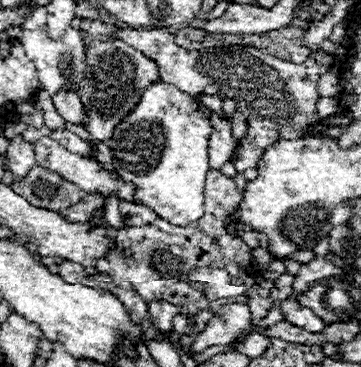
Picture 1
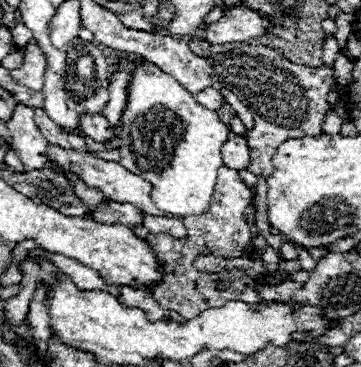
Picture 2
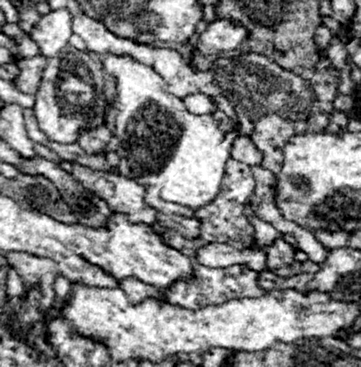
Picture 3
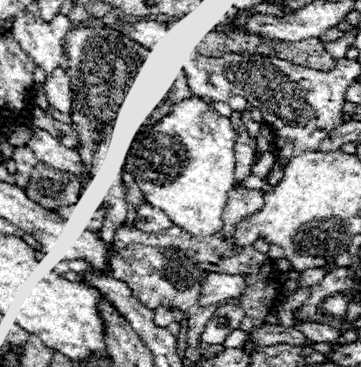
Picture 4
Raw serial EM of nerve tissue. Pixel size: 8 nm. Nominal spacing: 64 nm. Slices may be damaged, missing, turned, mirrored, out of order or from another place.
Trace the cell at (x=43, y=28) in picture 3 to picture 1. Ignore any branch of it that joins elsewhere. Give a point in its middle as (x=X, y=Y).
(x=62, y=10)

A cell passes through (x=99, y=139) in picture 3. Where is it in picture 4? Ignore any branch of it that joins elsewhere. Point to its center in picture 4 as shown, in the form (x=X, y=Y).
(x=59, y=90)

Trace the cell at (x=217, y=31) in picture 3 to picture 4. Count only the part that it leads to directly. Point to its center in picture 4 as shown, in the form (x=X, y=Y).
(x=317, y=19)

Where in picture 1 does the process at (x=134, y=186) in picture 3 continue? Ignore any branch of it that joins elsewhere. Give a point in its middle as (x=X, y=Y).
(x=89, y=175)

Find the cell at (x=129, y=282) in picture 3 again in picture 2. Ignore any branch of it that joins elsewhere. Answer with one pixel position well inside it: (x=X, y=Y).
(x=129, y=299)

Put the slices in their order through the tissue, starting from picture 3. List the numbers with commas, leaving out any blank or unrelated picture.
3, 2, 1, 4

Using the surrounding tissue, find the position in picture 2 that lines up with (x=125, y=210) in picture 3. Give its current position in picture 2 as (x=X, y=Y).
(x=133, y=204)

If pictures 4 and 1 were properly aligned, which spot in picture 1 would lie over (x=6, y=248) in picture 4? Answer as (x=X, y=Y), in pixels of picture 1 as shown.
(x=1, y=249)

